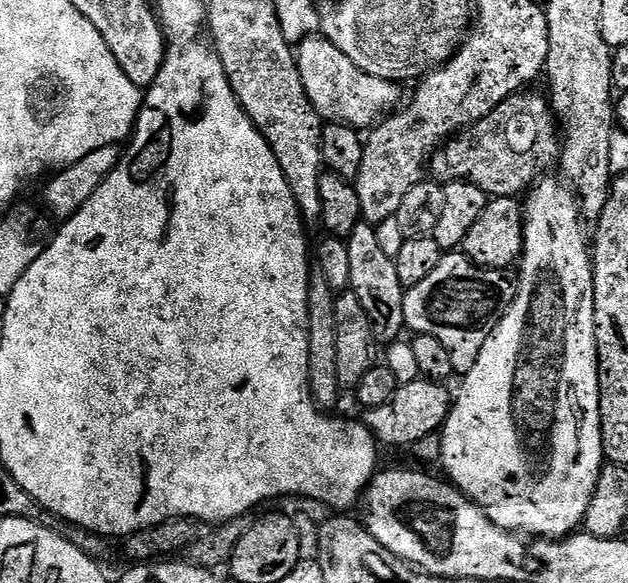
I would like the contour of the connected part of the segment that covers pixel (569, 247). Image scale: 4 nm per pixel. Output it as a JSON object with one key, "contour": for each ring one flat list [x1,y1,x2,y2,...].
{"contour":[[544,179,534,186,526,194,525,208,523,211,523,256,517,262,517,270,519,269,519,277,517,276,517,288,515,291,515,298,513,303,507,308,507,313,497,323,497,327,489,335,489,339,485,339,485,347,481,347,481,355,477,355,477,363,473,363,473,367,462,378,463,386,460,387,459,393,457,389,457,396,454,398,451,406,451,413,447,417,447,421,441,430,443,439,443,455,441,458,441,466,447,474,446,480,454,485,464,497,468,497,471,502,477,506,478,509,483,510,485,516,502,529,512,530,520,535,526,535,531,539,566,539,576,532,583,525,583,517,589,511,589,503,593,499,593,491,599,482,599,474,602,473,605,464,603,456,603,440,601,439,601,411,599,410,599,360,597,359,597,343,595,342,595,271,593,268,593,257,589,252,589,241,583,238,583,225,581,214,579,212,579,202,574,193,562,180,551,181,552,179]]}

